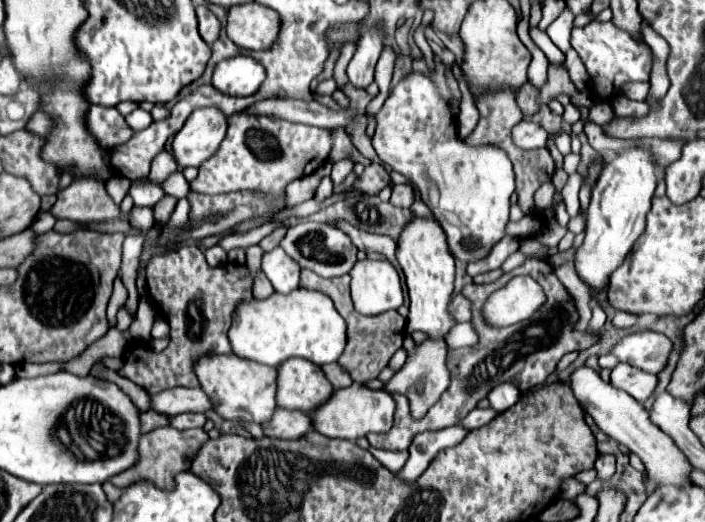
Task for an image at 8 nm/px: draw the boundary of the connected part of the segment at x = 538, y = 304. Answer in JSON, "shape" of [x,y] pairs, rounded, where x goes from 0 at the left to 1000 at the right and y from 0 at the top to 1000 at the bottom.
{"shape":[[[732,529],[712,556],[701,559],[689,575],[684,605],[692,617],[692,625],[726,625],[738,613],[755,609],[755,602],[769,590],[772,575],[772,556],[760,536],[749,529]]]}

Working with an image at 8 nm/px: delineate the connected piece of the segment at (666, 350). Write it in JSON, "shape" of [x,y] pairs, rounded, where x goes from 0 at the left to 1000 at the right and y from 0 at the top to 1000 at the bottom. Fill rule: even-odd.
{"shape":[[[925,632],[891,640],[868,670],[868,678],[879,693],[888,693],[922,716],[933,716],[942,709],[950,674],[953,674],[953,651]]]}

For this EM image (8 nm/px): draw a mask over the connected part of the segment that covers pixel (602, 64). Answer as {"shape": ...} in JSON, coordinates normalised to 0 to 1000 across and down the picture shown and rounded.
{"shape":[[[840,38],[828,54],[814,54],[811,69],[809,69],[809,84],[828,115],[828,126],[843,157],[843,172],[857,192],[877,180],[882,161],[888,161],[888,157],[908,157],[908,153],[919,157],[919,146],[925,134],[922,92],[913,80],[899,77],[885,57],[874,54],[868,42]]]}

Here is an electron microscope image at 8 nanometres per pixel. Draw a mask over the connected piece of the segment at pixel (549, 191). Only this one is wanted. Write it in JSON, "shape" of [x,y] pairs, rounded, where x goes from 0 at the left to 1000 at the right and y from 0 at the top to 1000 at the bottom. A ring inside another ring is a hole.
{"shape":[[[783,349],[769,352],[769,360],[760,368],[760,395],[769,402],[783,402],[786,395],[786,356]]]}

